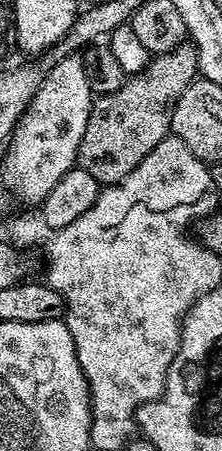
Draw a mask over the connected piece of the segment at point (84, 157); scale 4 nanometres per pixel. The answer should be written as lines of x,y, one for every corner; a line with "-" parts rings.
184,43
173,51
152,56
148,65
139,73
130,74
117,91
96,96
91,103
89,123
85,123
85,135
81,135
78,168
89,171
103,187
125,179
161,139
169,136
177,99
181,99
198,73
195,46

